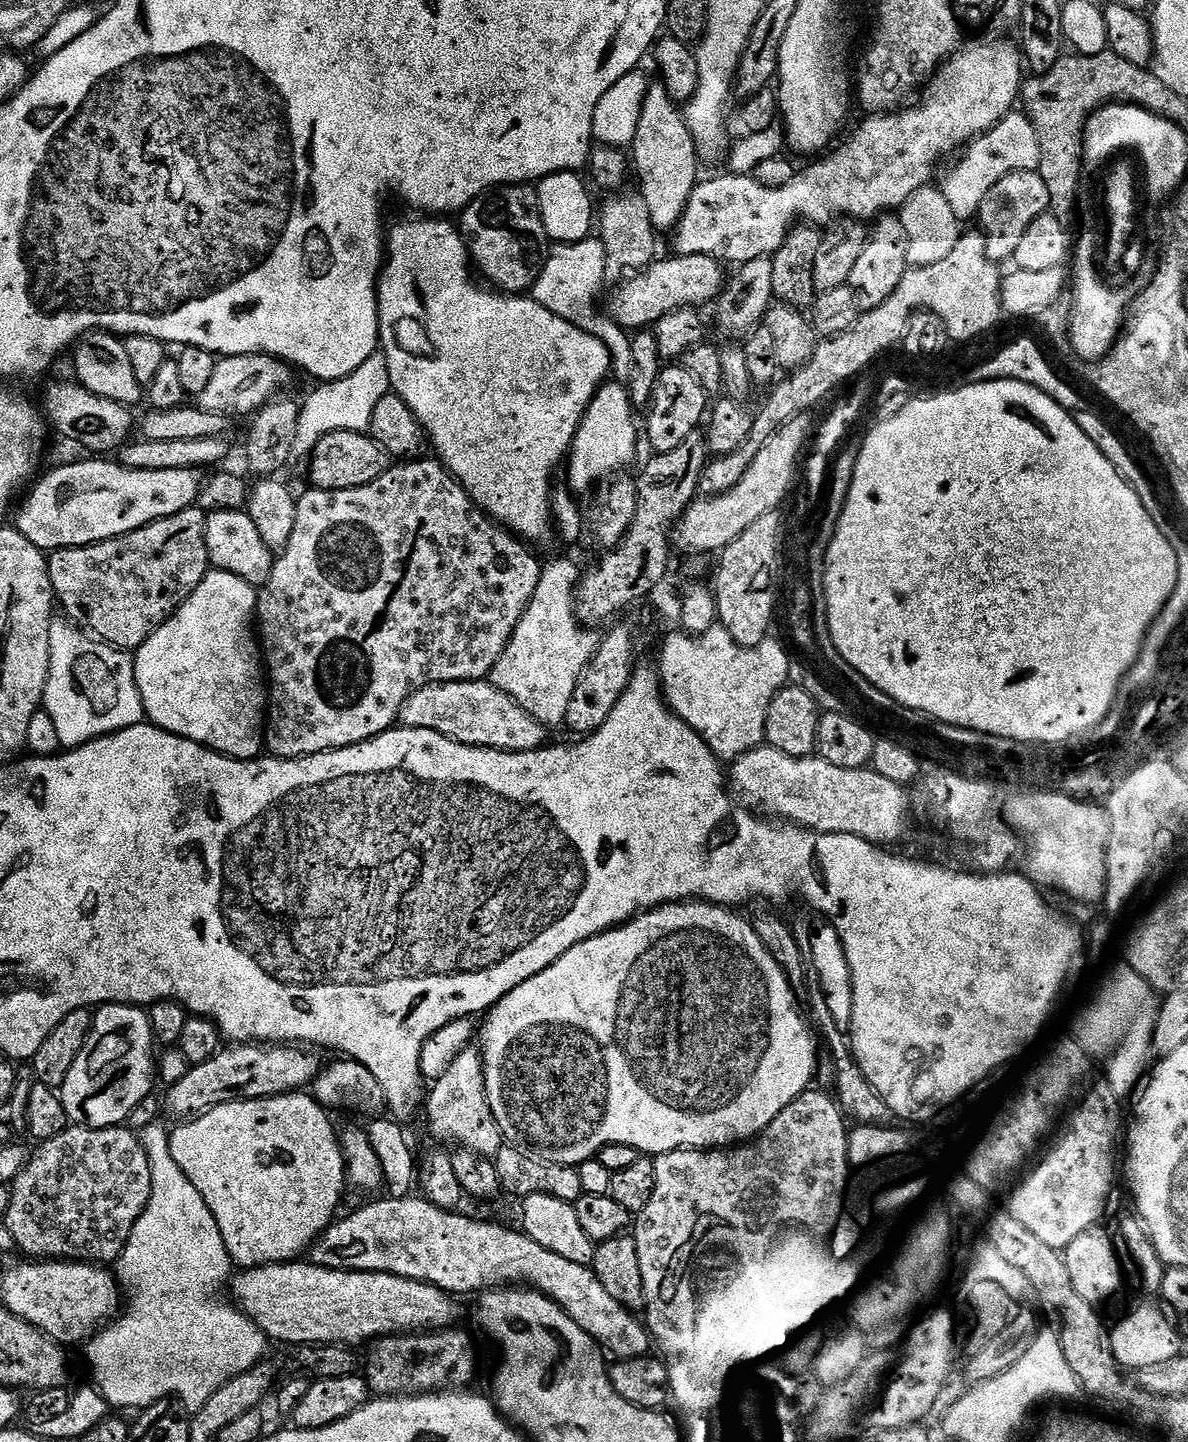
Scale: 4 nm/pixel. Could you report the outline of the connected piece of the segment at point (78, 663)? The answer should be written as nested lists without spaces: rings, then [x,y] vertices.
[[[53,619],[50,626],[50,670],[42,708],[50,714],[50,718],[54,718],[54,730],[58,730],[60,746],[64,750],[82,748],[100,736],[109,736],[112,732],[141,723],[145,715],[136,685],[133,657],[127,651],[93,638],[67,619]]]

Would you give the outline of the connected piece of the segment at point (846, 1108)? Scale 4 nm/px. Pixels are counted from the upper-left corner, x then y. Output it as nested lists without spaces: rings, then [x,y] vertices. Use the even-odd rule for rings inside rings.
[[[814,994],[810,1000],[809,1021],[814,1022],[815,1026],[822,1030],[826,1037],[826,1046],[820,1054],[820,1064],[818,1074],[822,1082],[823,1089],[831,1089],[837,1105],[848,1115],[852,1114],[855,1121],[859,1123],[877,1123],[882,1113],[882,1101],[877,1093],[870,1086],[868,1079],[862,1074],[861,1068],[858,1067],[855,1060],[851,1057],[851,1047],[847,1042],[845,1033],[838,1027],[832,1018],[831,1011],[827,1003],[820,994]],[[832,1084],[832,1088],[830,1087]]]

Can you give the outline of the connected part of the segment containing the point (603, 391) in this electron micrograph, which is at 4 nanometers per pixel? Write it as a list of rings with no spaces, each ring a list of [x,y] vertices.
[[[608,382],[596,391],[588,403],[584,416],[572,439],[567,457],[568,484],[573,493],[595,489],[606,476],[619,473],[632,460],[636,452],[636,424],[632,421],[633,405],[628,399],[628,390],[623,383]]]

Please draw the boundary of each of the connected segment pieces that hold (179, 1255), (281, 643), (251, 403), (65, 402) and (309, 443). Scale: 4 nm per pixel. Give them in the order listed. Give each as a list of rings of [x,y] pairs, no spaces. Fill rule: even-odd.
[[[152,1124],[145,1132],[142,1132],[142,1143],[150,1162],[152,1193],[146,1210],[138,1218],[138,1222],[126,1242],[124,1253],[120,1255],[120,1259],[114,1265],[114,1275],[121,1289],[126,1293],[126,1303],[119,1315],[107,1326],[101,1327],[84,1346],[86,1347],[86,1360],[94,1380],[92,1381],[93,1385],[97,1391],[102,1393],[104,1400],[115,1409],[118,1407],[143,1410],[169,1398],[175,1398],[189,1410],[198,1409],[208,1401],[210,1394],[214,1394],[226,1382],[230,1382],[238,1374],[242,1374],[253,1368],[254,1365],[261,1363],[265,1359],[264,1351],[270,1347],[268,1337],[249,1316],[245,1316],[239,1308],[233,1306],[227,1299],[224,1301],[216,1297],[216,1291],[219,1290],[220,1284],[227,1285],[229,1283],[234,1272],[234,1265],[228,1256],[226,1242],[222,1242],[222,1230],[218,1230],[218,1222],[214,1222],[214,1214],[210,1214],[210,1206],[206,1206],[206,1202],[202,1198],[202,1194],[198,1194],[194,1182],[190,1182],[190,1178],[186,1178],[186,1174],[182,1174],[182,1166],[178,1166],[178,1162],[174,1162],[174,1154],[170,1154],[170,1146],[168,1145],[169,1135],[169,1129],[167,1127],[164,1129],[160,1124]]]
[[[413,458],[397,463],[366,486],[333,492],[312,488],[296,501],[294,532],[284,549],[273,559],[270,578],[258,592],[255,615],[268,683],[264,747],[277,760],[297,760],[299,756],[333,752],[335,748],[349,748],[351,744],[361,744],[363,740],[381,736],[397,723],[400,707],[408,695],[427,684],[491,677],[492,667],[498,662],[530,598],[534,596],[542,564],[536,561],[535,554],[531,552],[533,549],[483,512],[439,459],[424,459]]]
[[[225,356],[217,359],[214,366],[214,374],[210,377],[210,383],[206,390],[198,398],[198,407],[202,410],[210,410],[210,414],[222,414],[229,418],[235,416],[251,417],[264,404],[269,404],[277,396],[285,391],[284,388],[292,380],[293,369],[285,361],[278,360],[274,356]]]
[[[68,380],[52,384],[44,392],[42,411],[55,435],[57,432],[58,435],[81,444],[88,454],[112,454],[129,443],[133,435],[131,432],[134,432],[138,424],[137,417],[132,417],[133,409],[118,402],[110,402],[110,398],[98,398],[98,394],[90,394],[90,390],[81,384]]]
[[[379,350],[370,358],[366,358],[366,362],[362,362],[362,366],[358,366],[358,370],[354,370],[354,374],[350,374],[341,380],[330,380],[316,386],[316,389],[314,389],[308,397],[303,397],[300,406],[298,434],[294,442],[295,455],[297,457],[301,456],[301,458],[307,457],[321,436],[325,436],[331,432],[337,432],[338,430],[346,430],[347,432],[368,432],[370,417],[374,414],[374,406],[378,406],[378,401],[390,391],[391,386],[390,370],[386,366],[384,353]]]

